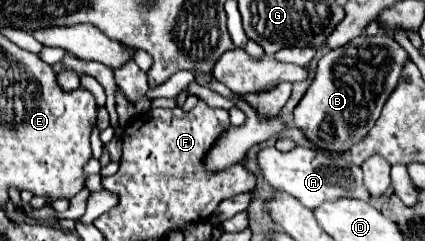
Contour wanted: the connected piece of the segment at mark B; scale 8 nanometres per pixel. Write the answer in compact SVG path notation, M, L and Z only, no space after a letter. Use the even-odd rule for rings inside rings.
M386 34L374 38L358 36L350 44L330 50L320 58L312 86L294 108L294 124L316 148L348 152L376 124L386 98L400 78L406 58L406 50Z

